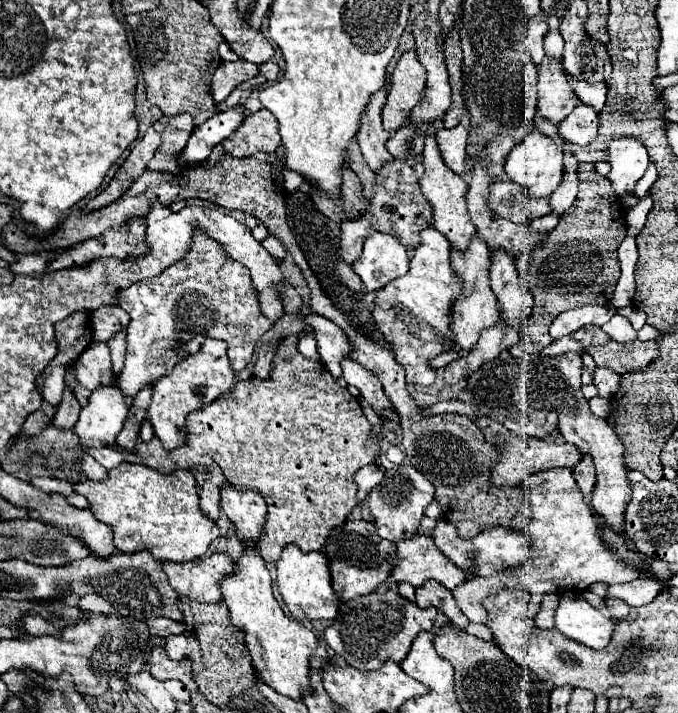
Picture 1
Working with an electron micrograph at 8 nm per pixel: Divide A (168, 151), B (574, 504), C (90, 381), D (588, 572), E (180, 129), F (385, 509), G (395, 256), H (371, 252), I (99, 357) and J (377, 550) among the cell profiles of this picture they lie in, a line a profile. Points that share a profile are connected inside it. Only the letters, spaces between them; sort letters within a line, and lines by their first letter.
A E
B D
C I
F
G H
J

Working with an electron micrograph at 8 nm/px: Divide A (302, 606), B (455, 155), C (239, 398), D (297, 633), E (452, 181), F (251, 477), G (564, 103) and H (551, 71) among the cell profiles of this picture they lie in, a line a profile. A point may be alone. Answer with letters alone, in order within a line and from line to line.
A
B
C F
D
E
G H

